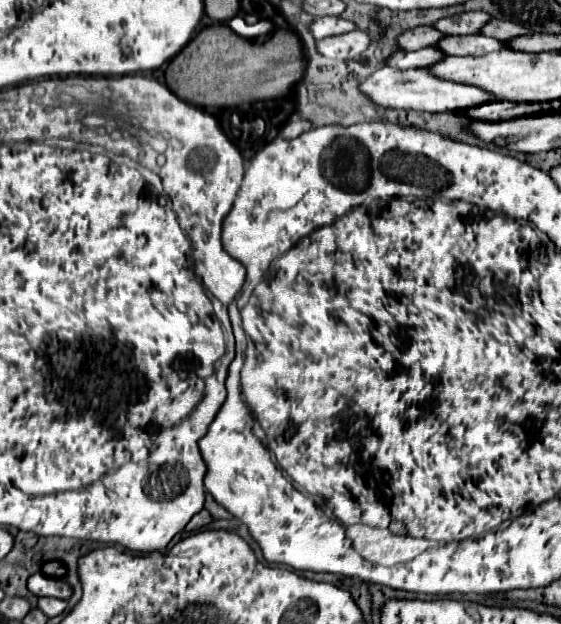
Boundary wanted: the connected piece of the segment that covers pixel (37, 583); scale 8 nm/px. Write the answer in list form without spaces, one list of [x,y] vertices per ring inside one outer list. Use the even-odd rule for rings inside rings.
[[[42,572],[38,574],[32,574],[28,578],[28,590],[34,594],[34,596],[52,596],[52,598],[62,598],[66,600],[70,594],[72,594],[72,588],[64,582],[64,580],[58,580],[58,578],[50,578]]]

